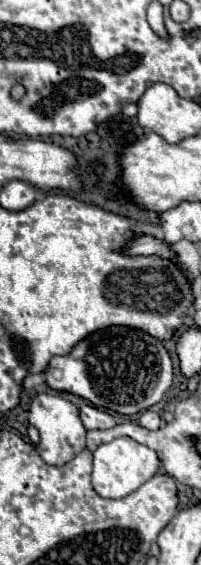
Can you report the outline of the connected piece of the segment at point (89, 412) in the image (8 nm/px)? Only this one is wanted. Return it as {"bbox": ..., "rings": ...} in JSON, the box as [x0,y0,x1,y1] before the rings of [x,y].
{"bbox":[79,404,117,430],"rings":[[[83,404],[79,410],[81,410],[83,426],[87,430],[109,430],[111,426],[117,426],[117,420],[109,412],[103,412],[103,410],[95,408],[95,406]]]}

